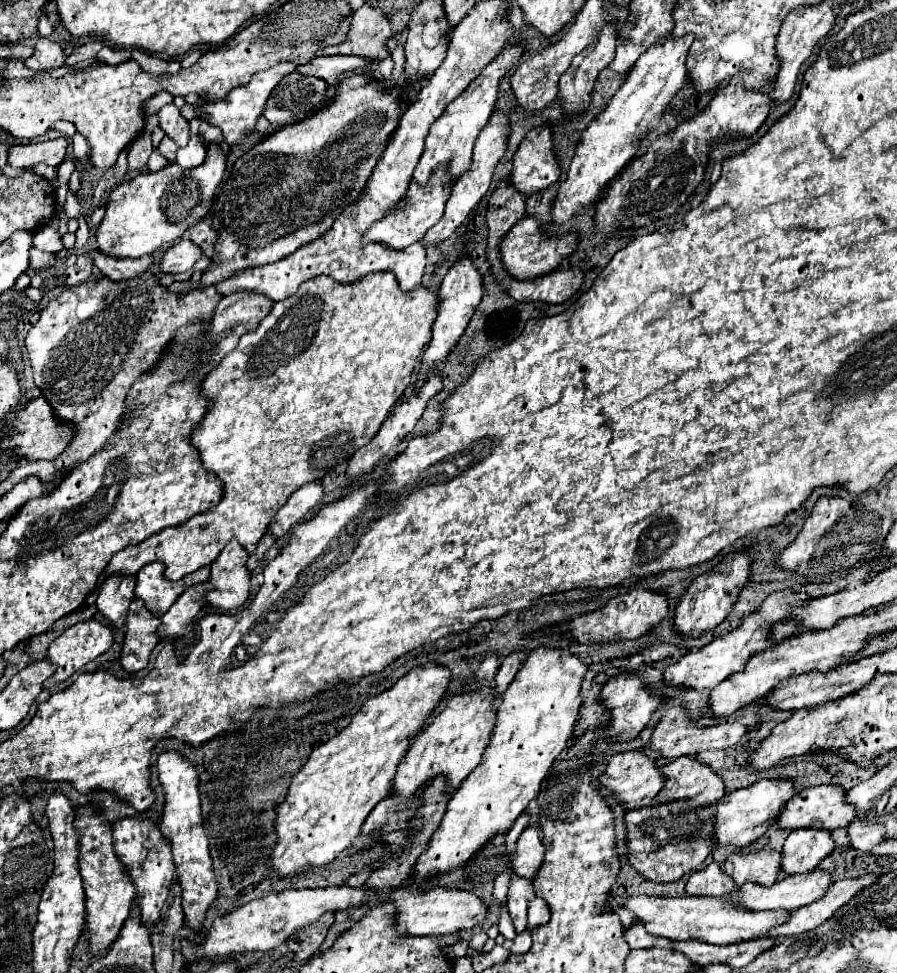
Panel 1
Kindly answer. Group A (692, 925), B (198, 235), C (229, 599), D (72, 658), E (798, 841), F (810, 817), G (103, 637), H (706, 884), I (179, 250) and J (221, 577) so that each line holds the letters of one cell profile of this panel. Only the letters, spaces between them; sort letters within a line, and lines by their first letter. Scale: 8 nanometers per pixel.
A
B
C J
D G
E
F
H
I

